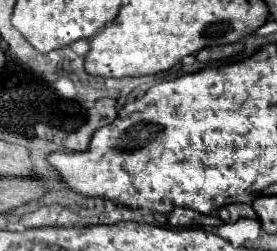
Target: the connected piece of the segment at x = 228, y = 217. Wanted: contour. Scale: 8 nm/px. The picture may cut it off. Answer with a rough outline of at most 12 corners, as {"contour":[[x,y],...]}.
{"contour":[[232,203],[216,211],[222,223],[234,223],[242,217],[256,219],[246,203]]}

